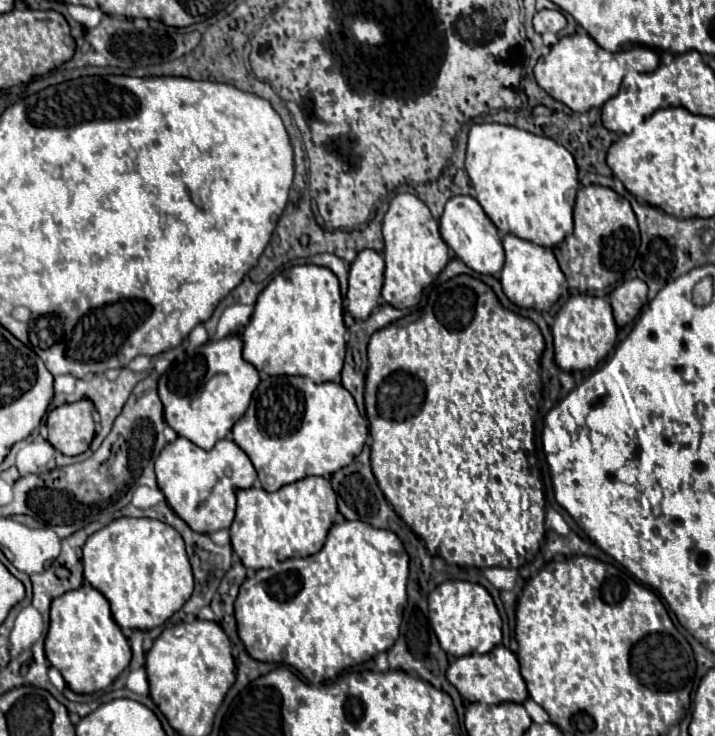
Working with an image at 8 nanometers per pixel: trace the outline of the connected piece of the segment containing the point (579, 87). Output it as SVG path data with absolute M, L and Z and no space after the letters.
M577 32L573 36L563 36L555 46L551 46L551 52L535 66L535 80L547 94L571 110L587 112L595 106L601 108L619 92L625 74L631 70L629 66L639 66L639 72L651 72L659 66L659 54L647 46L635 46L627 52L609 54L589 34Z

